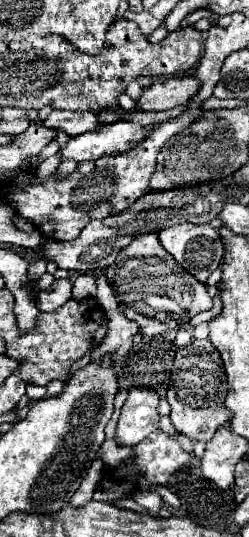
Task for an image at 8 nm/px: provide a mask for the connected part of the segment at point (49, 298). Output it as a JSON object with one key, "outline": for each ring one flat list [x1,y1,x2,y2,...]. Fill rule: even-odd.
{"outline":[[58,279,52,283,52,287,48,287,46,291,40,291,36,295,36,307,42,313,52,313,54,309,62,307,68,299,70,299,70,291,72,285,68,279]]}

